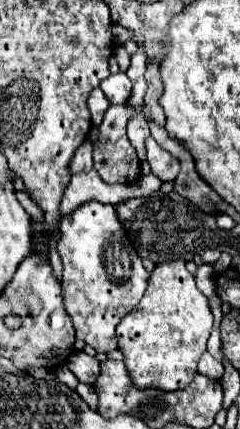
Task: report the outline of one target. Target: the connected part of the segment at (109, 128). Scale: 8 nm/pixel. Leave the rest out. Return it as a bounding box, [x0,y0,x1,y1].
[93,105,141,185]

